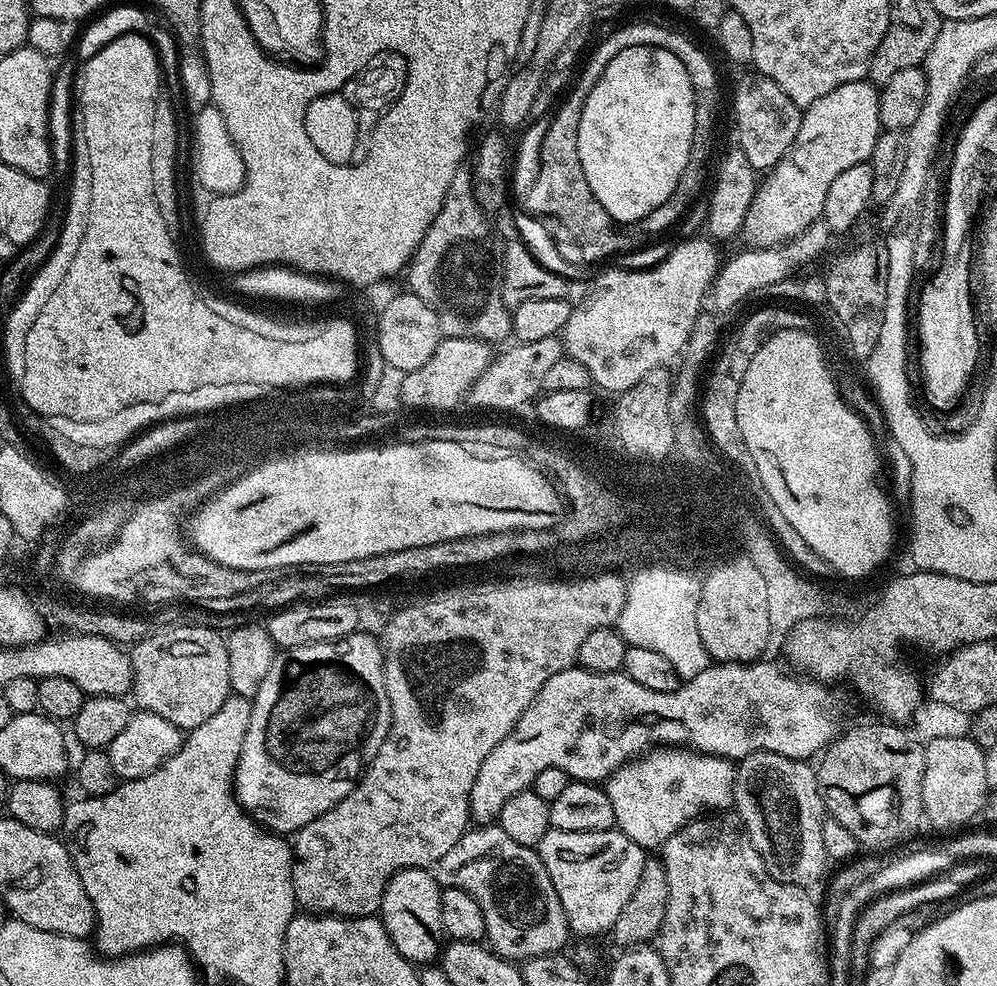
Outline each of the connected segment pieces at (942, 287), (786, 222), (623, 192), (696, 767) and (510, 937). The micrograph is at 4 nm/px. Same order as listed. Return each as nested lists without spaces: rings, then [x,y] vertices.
[[[941,221],[940,224],[940,252],[938,261],[929,282],[919,291],[920,302],[918,304],[918,338],[920,340],[920,374],[926,392],[927,407],[933,411],[948,412],[958,402],[965,386],[966,380],[973,372],[976,362],[980,360],[981,347],[977,344],[977,332],[970,324],[970,314],[968,314],[968,300],[966,300],[966,248],[962,246],[960,238],[962,236],[948,236],[948,224],[950,222]]]
[[[867,78],[846,82],[803,109],[794,146],[770,169],[765,175],[768,177],[759,181],[756,196],[750,202],[742,229],[742,237],[748,243],[745,245],[771,248],[809,231],[815,225],[812,223],[824,215],[826,194],[834,178],[850,170],[850,166],[869,163],[881,133],[880,93]]]
[[[632,46],[617,54],[610,61],[610,66],[606,66],[606,70],[602,71],[602,78],[598,78],[598,82],[594,83],[594,90],[590,90],[586,98],[586,106],[582,106],[582,122],[578,122],[578,158],[582,162],[582,174],[586,174],[586,182],[590,182],[590,190],[594,190],[594,198],[602,202],[606,214],[610,214],[610,218],[616,221],[617,225],[629,226],[628,224],[634,223],[635,220],[636,223],[642,222],[647,216],[653,215],[662,202],[671,198],[692,149],[694,110],[695,98],[694,90],[690,86],[690,74],[686,74],[685,67],[668,50],[654,46]]]
[[[664,746],[643,758],[633,758],[621,765],[606,781],[610,806],[614,806],[616,828],[645,850],[659,849],[681,826],[705,814],[720,814],[735,805],[737,765],[722,756],[709,756],[680,746]]]
[[[476,826],[465,832],[434,865],[434,875],[441,889],[466,890],[466,894],[470,894],[474,902],[482,906],[482,914],[486,918],[487,943],[491,951],[505,960],[525,962],[535,956],[559,953],[564,948],[563,944],[570,940],[568,919],[562,910],[562,902],[558,902],[554,882],[550,882],[550,874],[546,874],[546,866],[542,866],[539,851],[518,846],[518,842],[508,837],[499,826]]]

